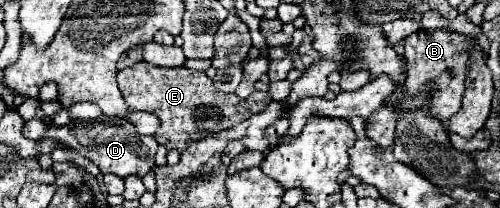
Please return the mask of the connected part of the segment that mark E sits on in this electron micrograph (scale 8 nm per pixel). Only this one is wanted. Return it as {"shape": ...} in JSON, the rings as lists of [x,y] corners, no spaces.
{"shape":[[[139,61],[127,69],[121,69],[117,73],[117,83],[131,109],[143,109],[161,119],[155,141],[167,151],[185,151],[185,147],[193,141],[229,129],[253,113],[265,111],[271,103],[267,91],[253,91],[247,99],[239,99],[235,93],[215,91],[211,79],[201,71],[191,71],[185,67],[157,67],[147,61]]]}

